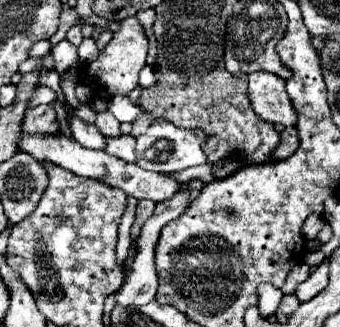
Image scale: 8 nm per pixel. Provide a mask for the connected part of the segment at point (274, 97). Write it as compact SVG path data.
M252 73L250 81L250 101L252 109L270 123L282 123L286 127L296 125L298 117L292 109L292 101L284 89L284 79L272 77L272 73Z

